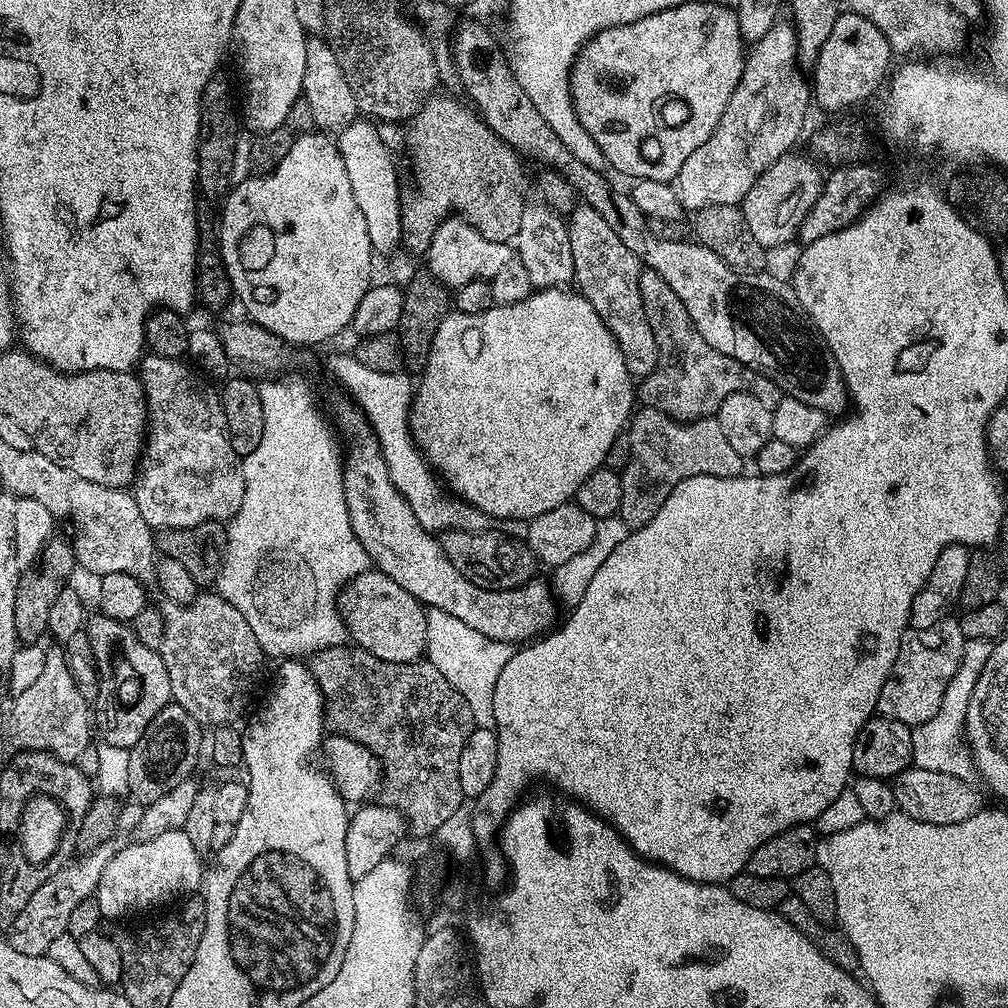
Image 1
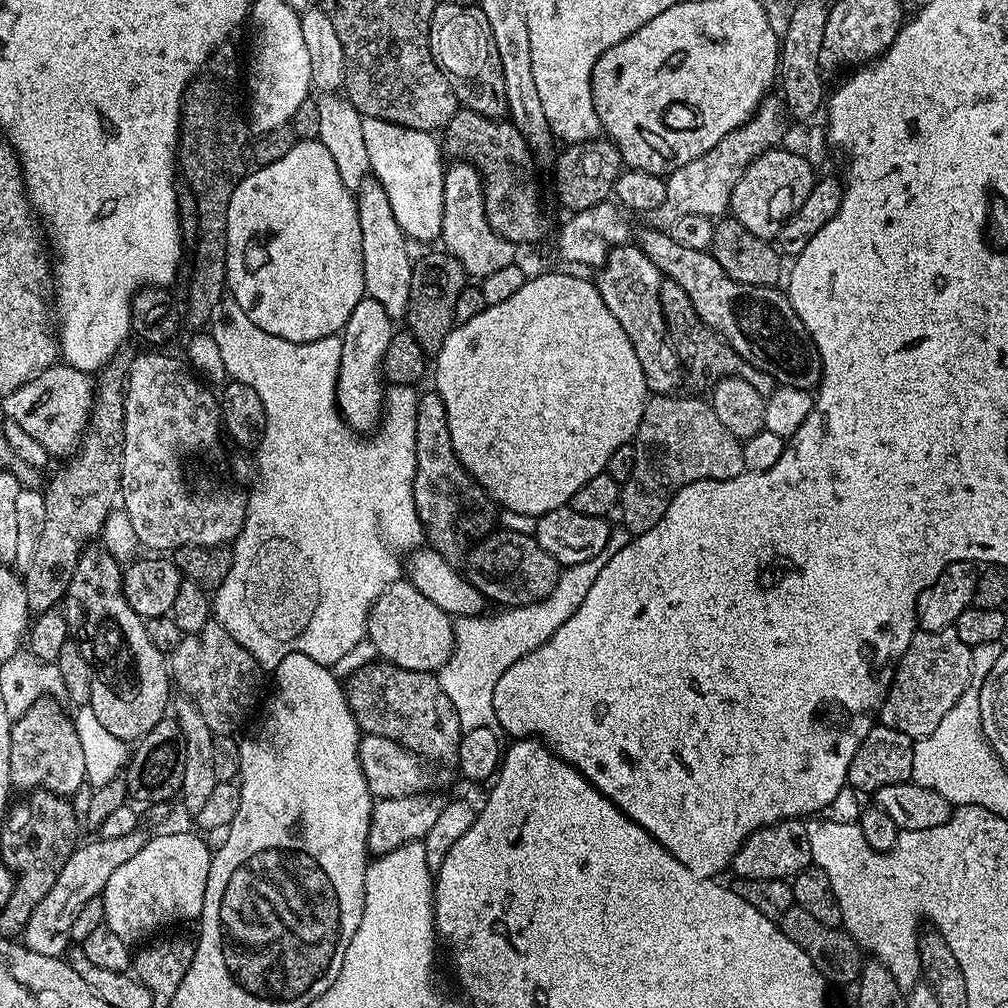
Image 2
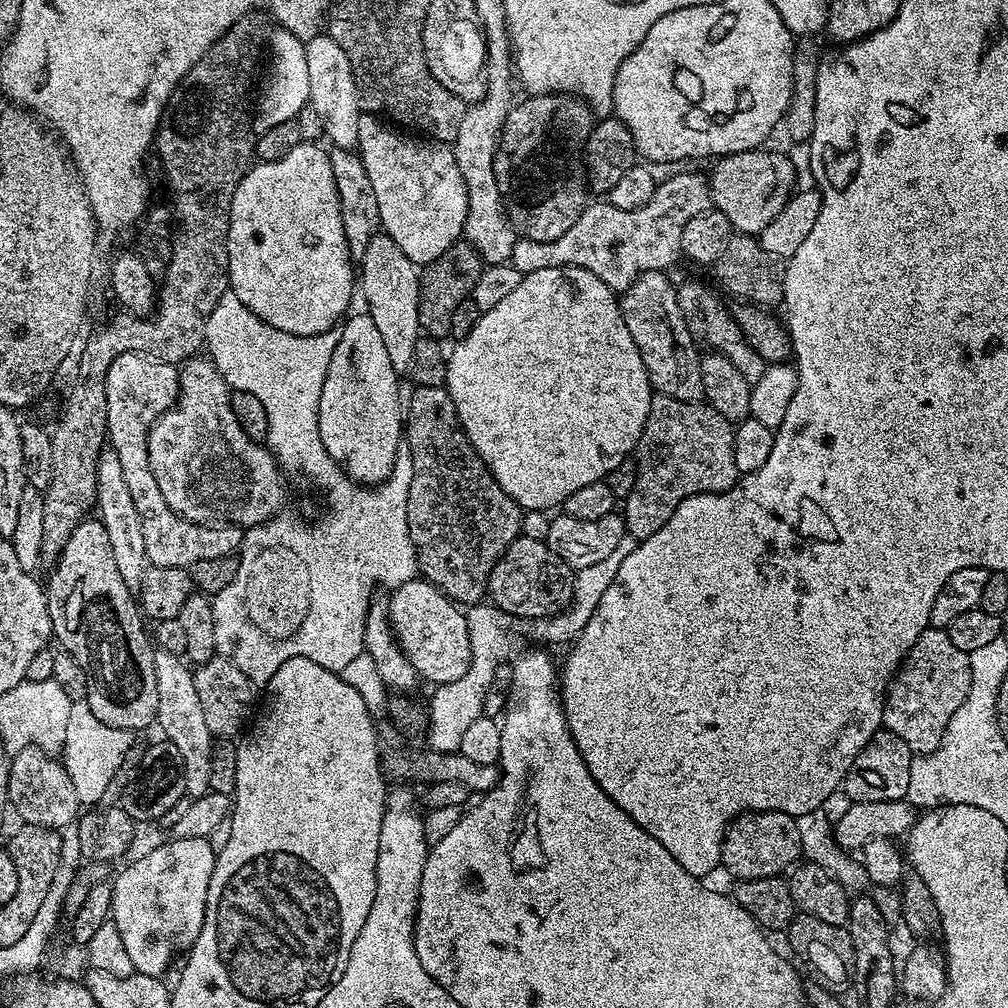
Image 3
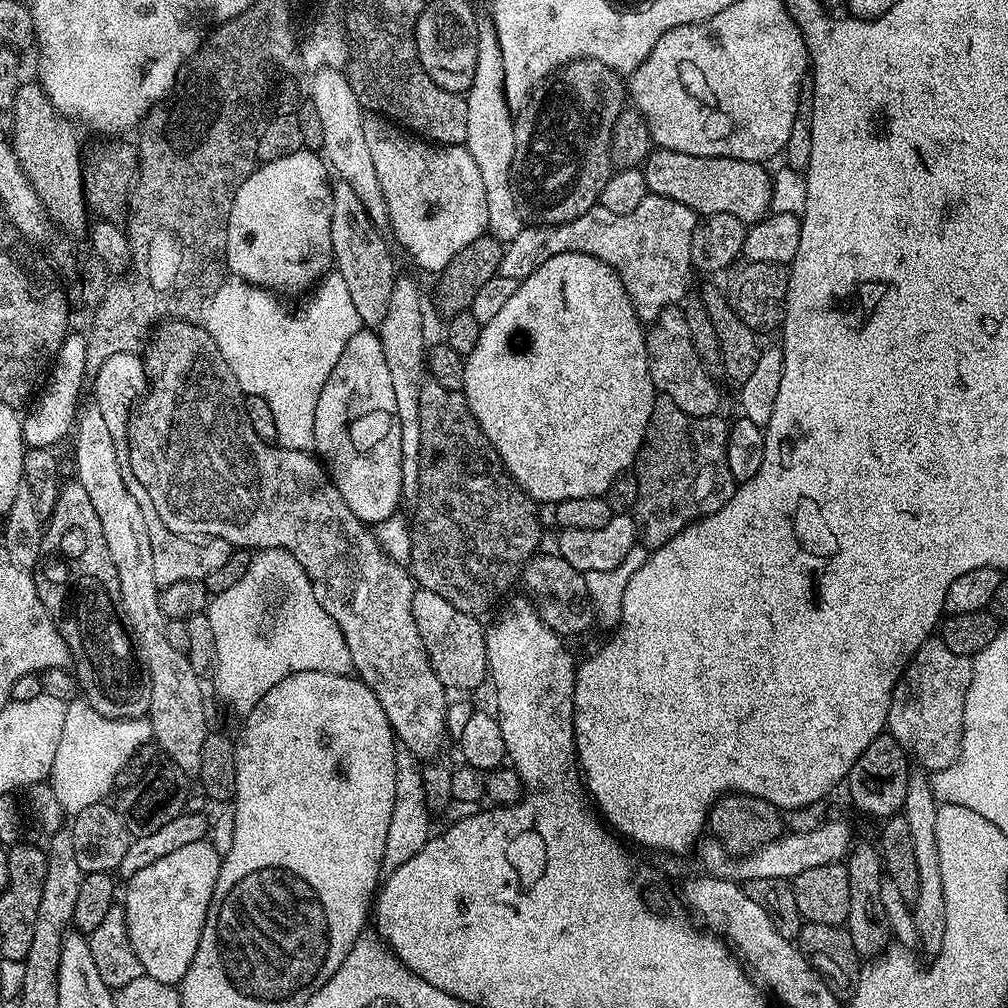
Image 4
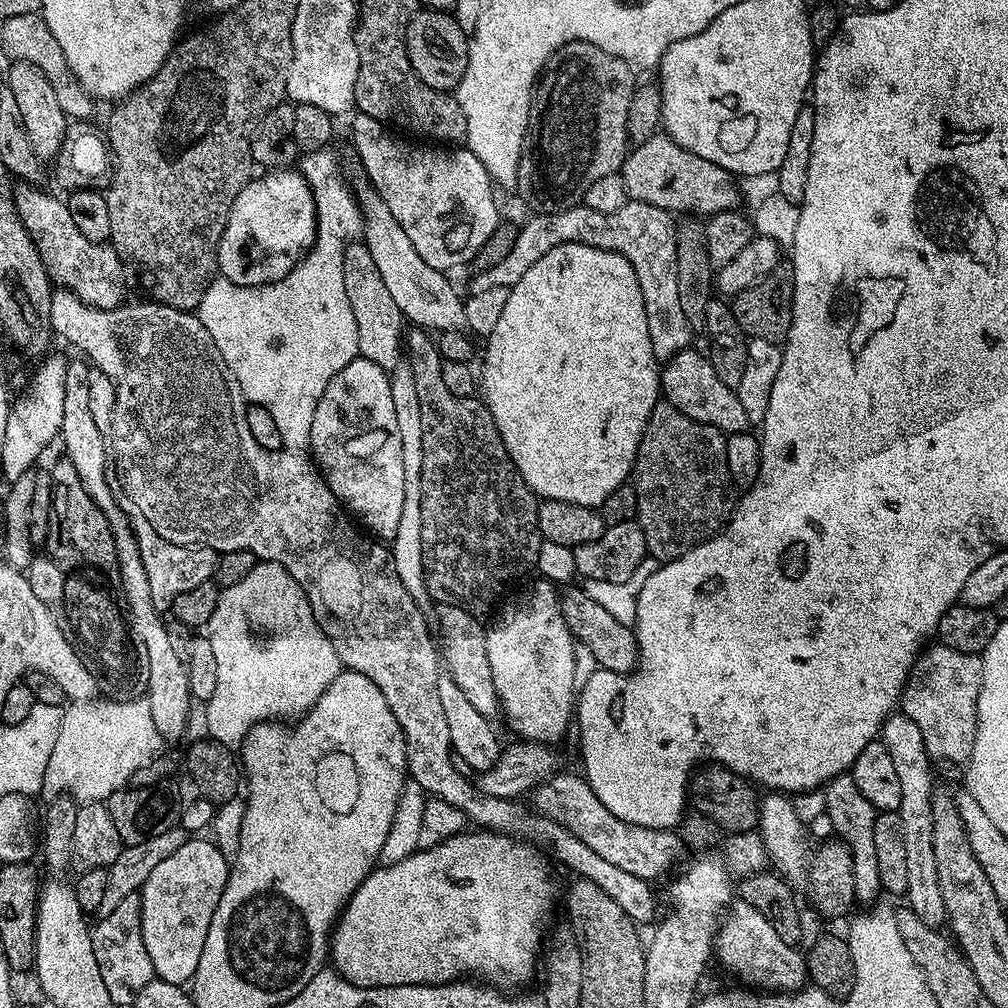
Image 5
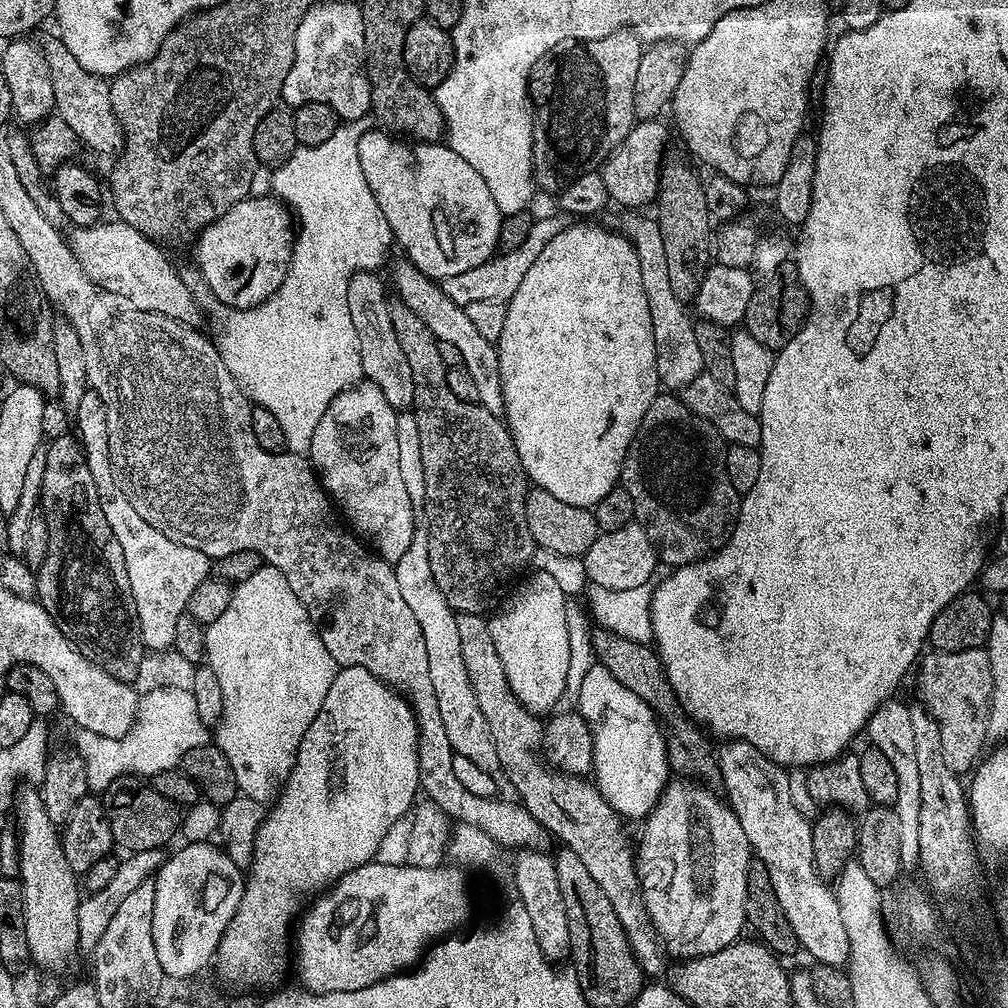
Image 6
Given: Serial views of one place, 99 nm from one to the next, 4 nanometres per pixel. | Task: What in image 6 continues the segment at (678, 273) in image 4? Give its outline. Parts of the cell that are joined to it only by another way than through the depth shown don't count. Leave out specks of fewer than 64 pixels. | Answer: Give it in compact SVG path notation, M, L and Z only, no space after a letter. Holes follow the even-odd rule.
M624 214L624 217L622 217L621 220L620 220L620 225L618 225L618 228L619 228L619 231L623 234L623 236L625 236L625 238L628 239L628 241L632 243L632 245L634 246L634 250L638 254L638 266L640 267L640 273L642 274L642 290L646 290L646 306L650 306L650 326L654 330L654 350L656 351L656 365L658 366L658 378L660 379L661 385L663 385L663 387L665 389L668 389L668 390L683 390L684 387L686 385L688 385L690 382L694 382L694 378L698 378L704 372L704 363L702 362L702 349L700 347L698 347L698 338L696 337L696 324L694 323L693 317L690 315L690 312L689 312L690 317L688 317L688 312L686 310L688 308L686 307L686 304L684 302L680 301L679 298L677 297L677 295L674 294L673 284L670 283L669 267L666 264L665 247L662 246L661 231L660 231L658 225L656 225L655 219L653 219L653 217L651 215L649 215L649 217L648 216L640 216L640 215L644 215L644 214ZM555 215L544 216L541 220L540 217L533 219L530 234L524 239L522 246L514 246L514 250L509 252L501 251L492 259L482 262L482 266L474 266L474 270L466 270L463 274L446 277L442 281L446 298L450 298L450 302L461 306L470 302L490 302L491 300L507 302L511 300L518 290L518 286L522 286L522 278L526 278L526 270L530 270L530 266L534 266L538 254L542 254L544 247L554 238L558 238L558 234L562 234L562 230L570 227L567 215Z

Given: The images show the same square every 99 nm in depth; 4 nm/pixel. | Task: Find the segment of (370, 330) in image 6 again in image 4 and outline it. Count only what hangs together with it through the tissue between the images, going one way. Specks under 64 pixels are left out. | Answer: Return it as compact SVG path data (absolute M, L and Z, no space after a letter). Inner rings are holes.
M337 179L332 184L332 221L330 222L330 242L335 271L340 273L346 290L350 290L350 302L358 310L361 325L369 329L379 329L382 318L386 318L386 306L390 302L394 275L392 276L392 258L387 248L380 242L377 229L370 222L358 194L346 186L346 182Z

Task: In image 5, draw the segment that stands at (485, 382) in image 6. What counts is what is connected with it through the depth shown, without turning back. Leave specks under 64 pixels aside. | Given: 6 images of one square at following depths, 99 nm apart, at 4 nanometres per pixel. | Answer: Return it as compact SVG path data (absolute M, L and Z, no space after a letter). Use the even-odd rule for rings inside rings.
M360 178L354 184L356 203L360 206L360 213L364 216L364 230L362 242L370 250L370 258L378 265L382 273L382 282L394 297L398 310L404 315L409 325L419 326L425 330L460 330L464 323L464 300L456 293L456 288L447 280L441 269L430 266L430 262L422 262L418 250L410 243L406 230L398 226L398 218L390 214L390 206L382 202L378 190Z

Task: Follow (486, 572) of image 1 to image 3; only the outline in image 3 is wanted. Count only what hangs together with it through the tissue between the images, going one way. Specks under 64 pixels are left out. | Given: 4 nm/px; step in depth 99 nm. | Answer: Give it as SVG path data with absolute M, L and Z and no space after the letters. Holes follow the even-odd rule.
M521 534L514 542L510 542L508 549L500 555L498 562L490 570L487 595L491 603L504 612L509 612L511 616L519 616L525 620L537 620L543 616L554 616L567 605L572 598L573 579L574 569L566 562L562 562L562 558L558 558L558 554L554 554L554 550L550 550L545 541L535 540Z

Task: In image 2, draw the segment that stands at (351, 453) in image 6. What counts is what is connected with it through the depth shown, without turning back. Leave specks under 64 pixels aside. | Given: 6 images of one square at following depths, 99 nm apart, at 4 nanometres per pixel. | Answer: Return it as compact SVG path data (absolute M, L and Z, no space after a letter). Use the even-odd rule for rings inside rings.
M365 298L358 302L358 306L354 306L354 314L350 314L342 333L342 362L338 366L336 407L344 417L344 423L357 434L368 434L379 428L384 415L386 388L382 383L382 365L392 341L392 324L393 317L388 316L378 302Z

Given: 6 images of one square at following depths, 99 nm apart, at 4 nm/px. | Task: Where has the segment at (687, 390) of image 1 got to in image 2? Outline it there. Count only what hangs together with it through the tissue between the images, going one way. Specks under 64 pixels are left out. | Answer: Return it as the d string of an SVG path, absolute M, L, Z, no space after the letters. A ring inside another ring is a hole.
M667 278L661 279L658 302L662 302L662 314L666 318L668 337L672 340L672 349L676 351L687 379L689 376L696 384L711 386L727 376L740 376L746 382L750 382L750 386L754 386L758 394L766 398L776 391L778 385L770 374L750 366L750 362L743 360L713 328L706 326L706 322L698 318L698 310L694 310L690 294L686 294L686 290L678 286L678 282Z

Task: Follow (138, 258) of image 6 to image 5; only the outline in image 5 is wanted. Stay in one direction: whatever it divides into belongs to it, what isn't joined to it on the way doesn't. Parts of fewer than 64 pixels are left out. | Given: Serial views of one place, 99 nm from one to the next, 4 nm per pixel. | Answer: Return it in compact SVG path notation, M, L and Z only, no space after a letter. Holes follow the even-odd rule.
M17 183L14 188L16 197L16 209L26 226L26 230L32 235L36 242L36 249L44 259L45 266L48 267L49 277L61 289L72 292L79 300L86 302L95 308L119 308L125 303L124 297L124 264L119 252L108 242L97 242L90 238L85 238L78 226L74 226L74 218L70 218L70 210L63 199L59 200L56 196L51 196L48 192L40 192L39 187Z

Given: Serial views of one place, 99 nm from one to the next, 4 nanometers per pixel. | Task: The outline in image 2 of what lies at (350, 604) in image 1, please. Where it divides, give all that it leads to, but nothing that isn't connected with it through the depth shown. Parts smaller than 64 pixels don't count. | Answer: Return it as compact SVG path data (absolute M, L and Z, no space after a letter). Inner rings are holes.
M406 578L393 582L388 589L374 602L374 606L368 615L367 639L372 640L376 652L381 661L393 664L406 670L418 670L419 672L439 673L440 667L450 658L454 646L454 630L452 629L453 617L442 611L422 590L418 590Z

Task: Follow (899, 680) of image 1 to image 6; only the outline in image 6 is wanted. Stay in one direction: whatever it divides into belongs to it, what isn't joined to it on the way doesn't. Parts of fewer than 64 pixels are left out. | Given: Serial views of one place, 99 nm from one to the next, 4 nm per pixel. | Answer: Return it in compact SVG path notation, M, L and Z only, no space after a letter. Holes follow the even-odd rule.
M984 648L957 652L932 650L929 653L918 664L920 673L916 676L916 688L920 691L919 703L928 709L934 722L938 722L938 734L942 734L942 754L946 757L946 766L950 766L950 770L958 774L971 773L985 751L984 743L989 743L990 740L990 658Z

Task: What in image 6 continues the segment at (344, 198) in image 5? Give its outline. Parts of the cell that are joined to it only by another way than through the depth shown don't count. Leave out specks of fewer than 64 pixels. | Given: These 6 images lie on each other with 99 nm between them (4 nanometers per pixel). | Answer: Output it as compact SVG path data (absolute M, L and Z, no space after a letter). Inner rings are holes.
M341 123L340 127L334 130L334 134L330 138L326 138L326 142L318 142L318 146L310 146L309 148L297 147L296 151L290 154L290 158L286 158L286 162L275 165L273 172L276 173L272 176L271 195L290 209L295 223L298 225L292 246L292 261L288 267L286 278L282 282L282 286L278 286L276 293L270 299L263 300L257 308L231 309L227 304L217 303L216 309L212 312L217 326L220 327L218 347L222 362L226 362L226 370L230 370L230 374L234 374L238 386L255 407L270 410L270 414L274 414L274 418L278 418L286 437L287 451L297 454L307 454L310 450L310 442L314 438L314 429L318 427L318 422L322 422L322 414L326 414L330 402L334 402L334 398L338 394L342 394L353 384L361 383L364 375L362 354L358 346L358 330L354 330L354 322L350 322L350 306L346 306L346 286L355 272L370 272L379 269L379 264L388 256L388 247L393 247L394 244L390 226L386 222L382 210L378 210L378 202L374 198L370 186L366 186L366 178L362 174L362 162L358 162L360 133L361 129L355 123Z

